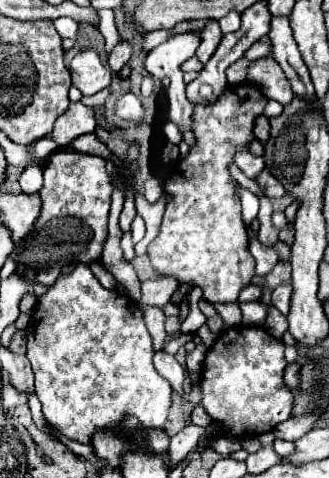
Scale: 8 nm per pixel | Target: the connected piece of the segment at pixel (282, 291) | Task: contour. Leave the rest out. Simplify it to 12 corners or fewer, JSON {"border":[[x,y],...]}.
{"border":[[282,284],[272,292],[272,304],[288,314],[292,288]]}

